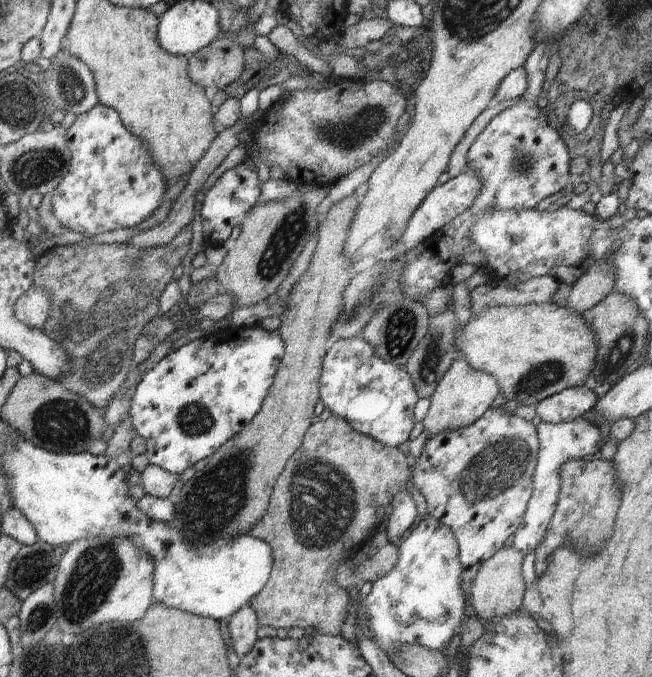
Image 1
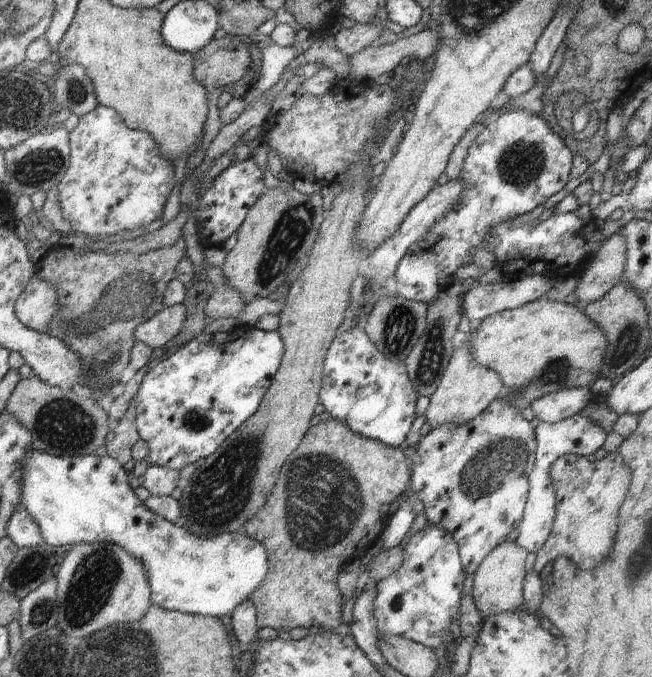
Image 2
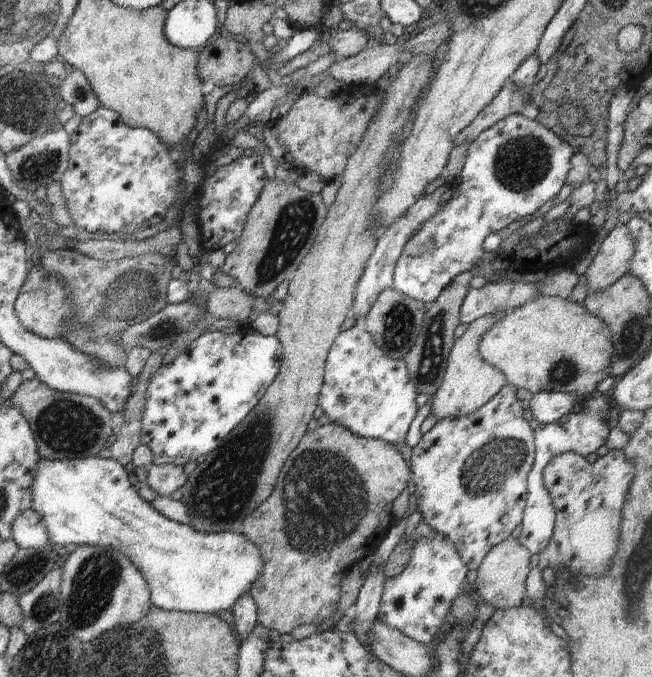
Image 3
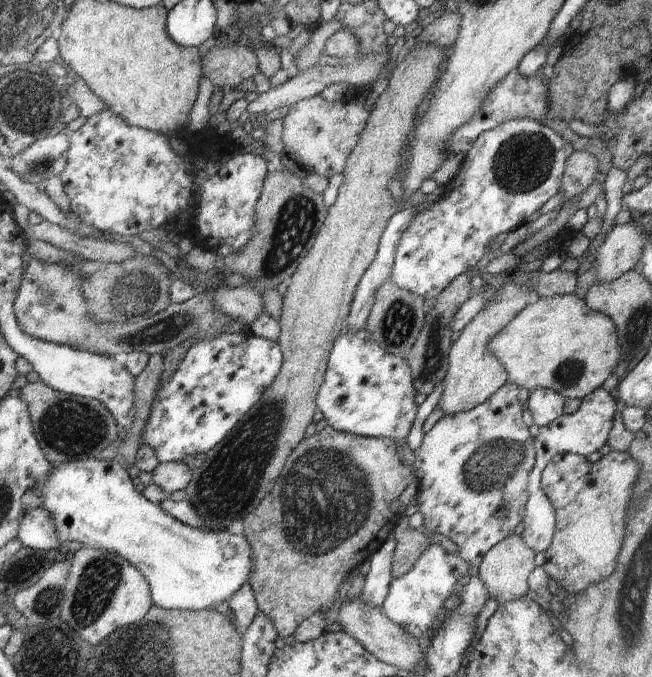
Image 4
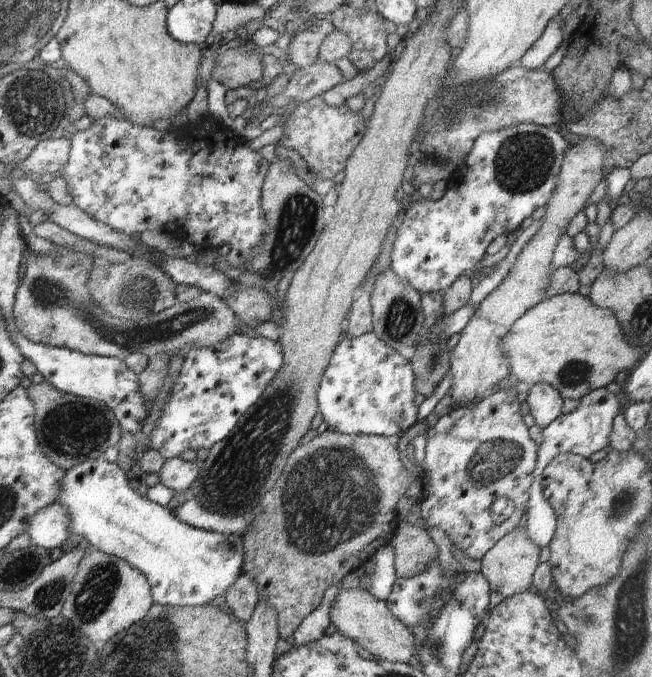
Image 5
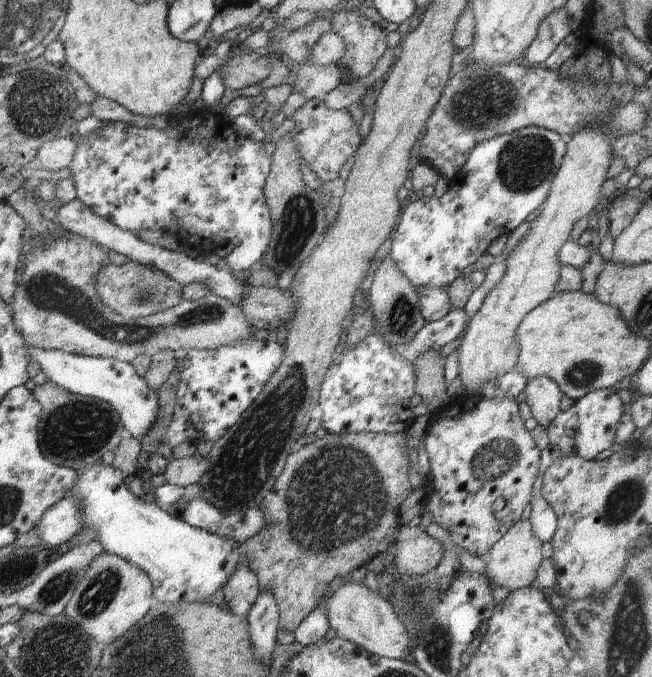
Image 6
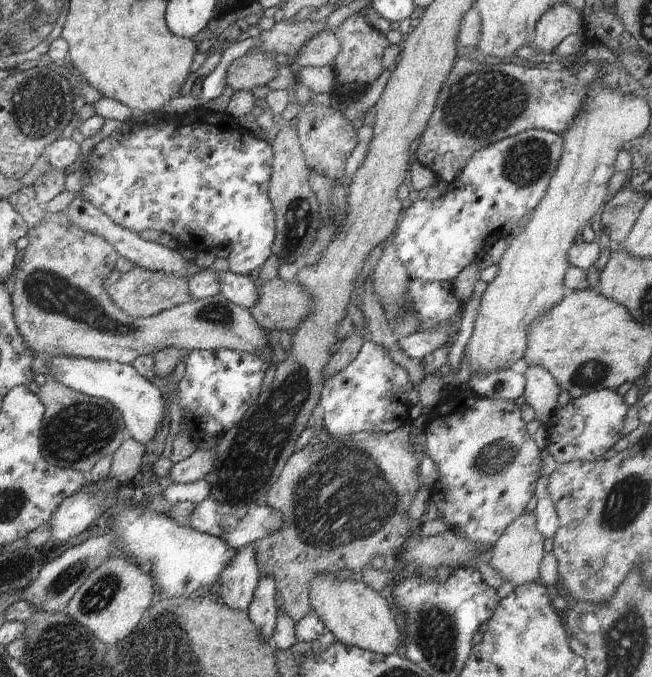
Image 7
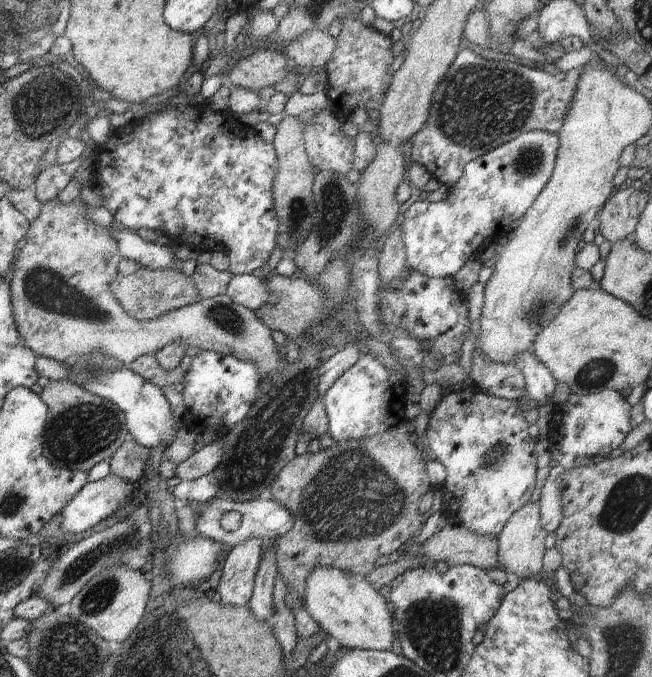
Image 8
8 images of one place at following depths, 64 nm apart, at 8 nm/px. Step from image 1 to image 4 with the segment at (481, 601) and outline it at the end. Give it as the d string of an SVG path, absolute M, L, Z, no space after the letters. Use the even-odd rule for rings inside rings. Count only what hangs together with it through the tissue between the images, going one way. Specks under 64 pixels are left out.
M512 534L495 544L482 557L482 562L479 564L478 578L486 586L488 596L494 598L499 606L510 602L510 600L530 595L528 577L535 568L534 557L536 554L530 546L524 544L521 535Z

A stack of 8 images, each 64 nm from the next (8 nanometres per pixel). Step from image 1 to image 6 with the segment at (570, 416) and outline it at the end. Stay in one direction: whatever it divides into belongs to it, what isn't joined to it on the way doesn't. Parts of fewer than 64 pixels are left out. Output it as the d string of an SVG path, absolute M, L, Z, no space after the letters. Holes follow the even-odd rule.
M538 376L538 378L527 380L523 391L526 394L525 401L530 406L537 424L550 426L552 420L560 412L563 392L558 388L558 384L554 380L550 380L548 376Z

